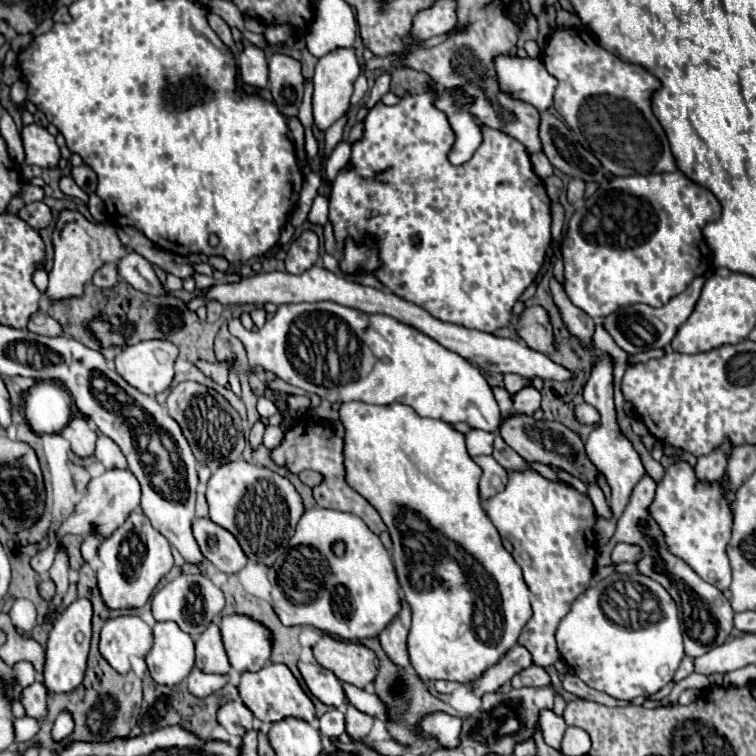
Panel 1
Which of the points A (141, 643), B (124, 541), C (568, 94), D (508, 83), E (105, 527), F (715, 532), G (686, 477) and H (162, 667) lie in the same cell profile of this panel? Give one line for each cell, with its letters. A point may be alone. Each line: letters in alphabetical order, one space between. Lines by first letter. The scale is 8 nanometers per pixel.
A
B
C
D
E
F G
H

